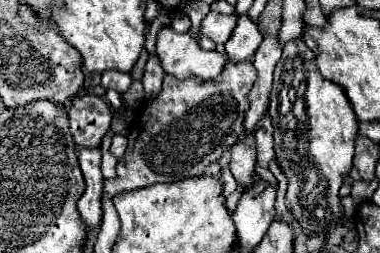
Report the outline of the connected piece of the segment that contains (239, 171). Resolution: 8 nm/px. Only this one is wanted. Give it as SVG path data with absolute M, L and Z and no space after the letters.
M243 135L239 141L235 141L235 145L229 147L229 153L233 177L237 179L237 183L243 183L243 187L249 189L255 175L255 155L257 155L253 137Z

